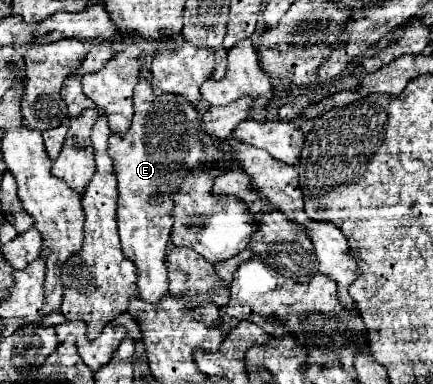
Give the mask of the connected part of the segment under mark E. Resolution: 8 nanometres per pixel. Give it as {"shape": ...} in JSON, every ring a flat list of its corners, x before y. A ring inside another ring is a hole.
{"shape":[[141,78,135,88,135,116,129,132,123,138,117,134,109,138,109,156,113,158,119,182,117,216,121,248,137,268,139,298,151,304,157,304,167,292,165,250,173,226,173,218,169,216,173,202,165,192,179,188,189,172,209,170,211,178,215,178,229,170,241,170,241,164,233,160,233,148,227,140,211,140,205,144,205,136,199,134,199,120,201,114,183,96,155,96,149,80],[157,190,163,192,155,198]]}

